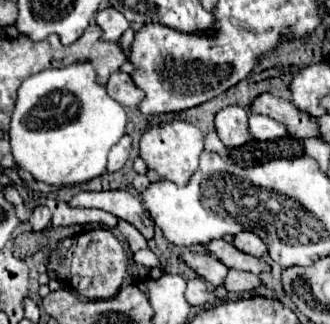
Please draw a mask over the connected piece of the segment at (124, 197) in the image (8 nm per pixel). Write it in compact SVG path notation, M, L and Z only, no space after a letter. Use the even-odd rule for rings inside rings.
M100 191L100 193L78 193L68 201L72 207L96 207L104 209L128 223L132 223L146 239L154 237L154 227L144 211L142 203L130 191Z

